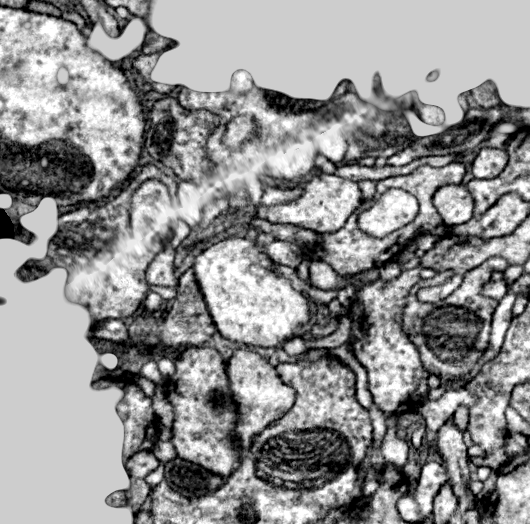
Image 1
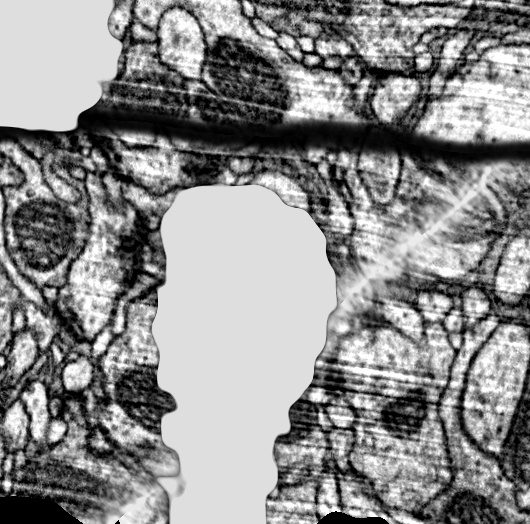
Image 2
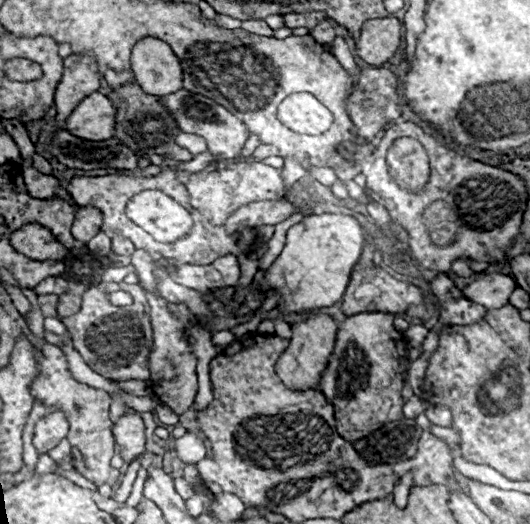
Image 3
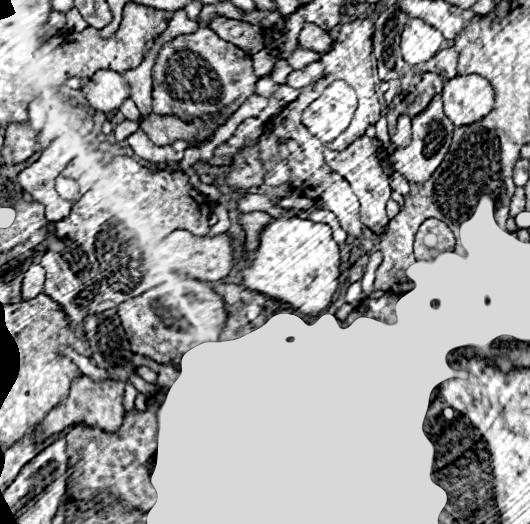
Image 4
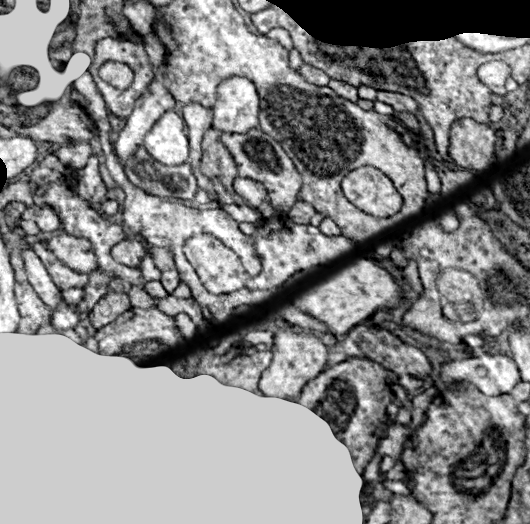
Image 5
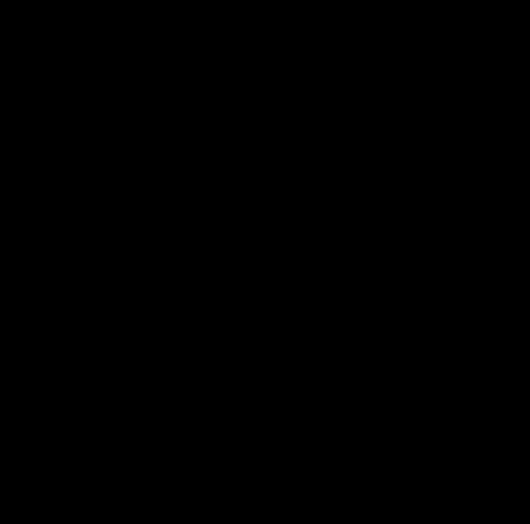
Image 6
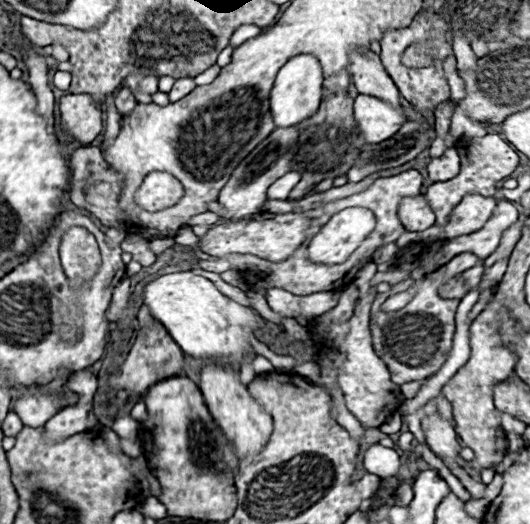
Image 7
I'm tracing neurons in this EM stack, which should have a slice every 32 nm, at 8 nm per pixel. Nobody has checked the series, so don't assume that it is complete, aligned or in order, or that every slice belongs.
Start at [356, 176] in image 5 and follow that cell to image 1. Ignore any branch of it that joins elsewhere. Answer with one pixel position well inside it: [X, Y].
[239, 128]

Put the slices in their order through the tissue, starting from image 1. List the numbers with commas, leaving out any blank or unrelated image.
1, 2, 7, 3, 4, 5

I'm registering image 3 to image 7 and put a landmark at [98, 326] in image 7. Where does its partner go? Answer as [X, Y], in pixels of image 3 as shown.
[414, 240]

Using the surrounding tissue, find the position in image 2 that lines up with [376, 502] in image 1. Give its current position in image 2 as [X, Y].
[86, 430]

